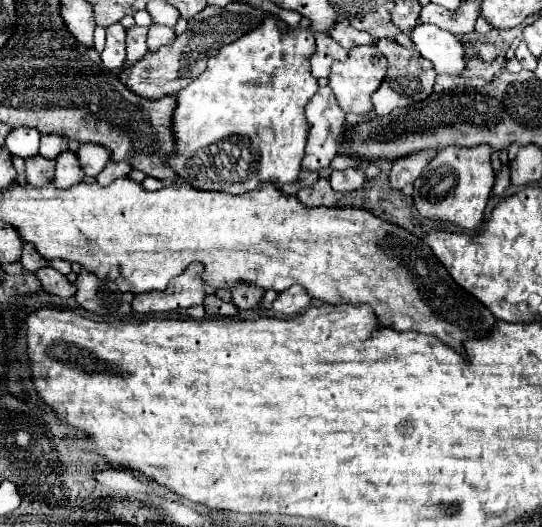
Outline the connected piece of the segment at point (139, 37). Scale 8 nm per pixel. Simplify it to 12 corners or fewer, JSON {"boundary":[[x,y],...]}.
{"boundary":[[134,25],[126,33],[126,61],[116,73],[146,55],[148,27]]}

